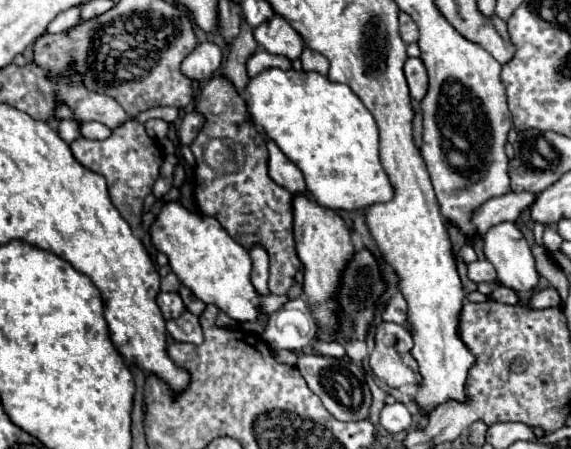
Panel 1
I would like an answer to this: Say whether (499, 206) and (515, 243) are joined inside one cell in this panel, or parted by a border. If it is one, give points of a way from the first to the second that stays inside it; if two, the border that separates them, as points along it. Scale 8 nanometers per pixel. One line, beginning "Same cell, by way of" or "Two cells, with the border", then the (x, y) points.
Two cells, with the border (483, 238), (483, 236), (492, 227), (494, 227), (494, 225), (498, 225), (498, 223), (516, 223)

